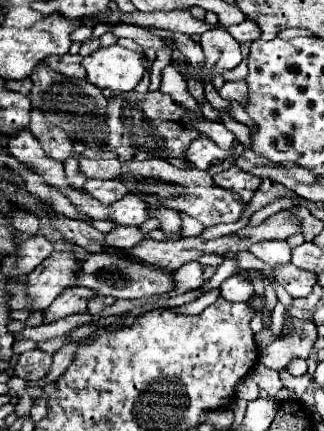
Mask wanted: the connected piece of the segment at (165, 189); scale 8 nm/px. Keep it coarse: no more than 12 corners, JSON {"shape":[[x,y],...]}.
{"shape":[[162,158],[126,162],[122,180],[148,204],[202,226],[238,222],[248,202],[208,172]]}

